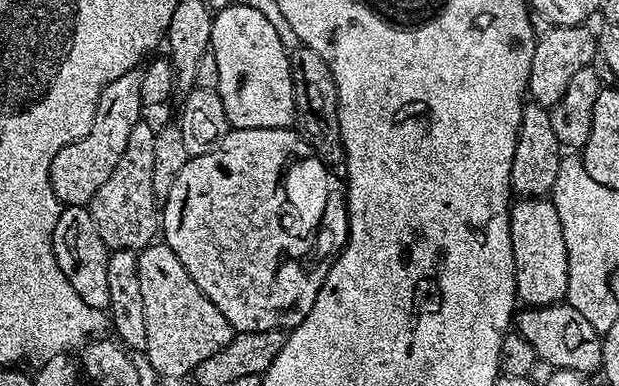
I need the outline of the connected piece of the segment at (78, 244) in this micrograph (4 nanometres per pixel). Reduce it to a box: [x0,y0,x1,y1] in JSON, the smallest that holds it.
[53,206,109,310]

